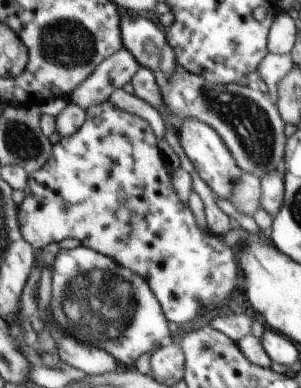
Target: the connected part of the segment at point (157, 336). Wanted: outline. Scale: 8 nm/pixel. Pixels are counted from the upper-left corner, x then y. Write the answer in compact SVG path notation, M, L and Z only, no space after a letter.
M80 245L74 249L60 250L51 271L53 280L49 313L51 320L68 334L72 332L79 340L106 349L125 365L133 365L143 353L149 353L155 345L169 341L172 334L161 302L149 282L132 269L125 268L89 246Z

